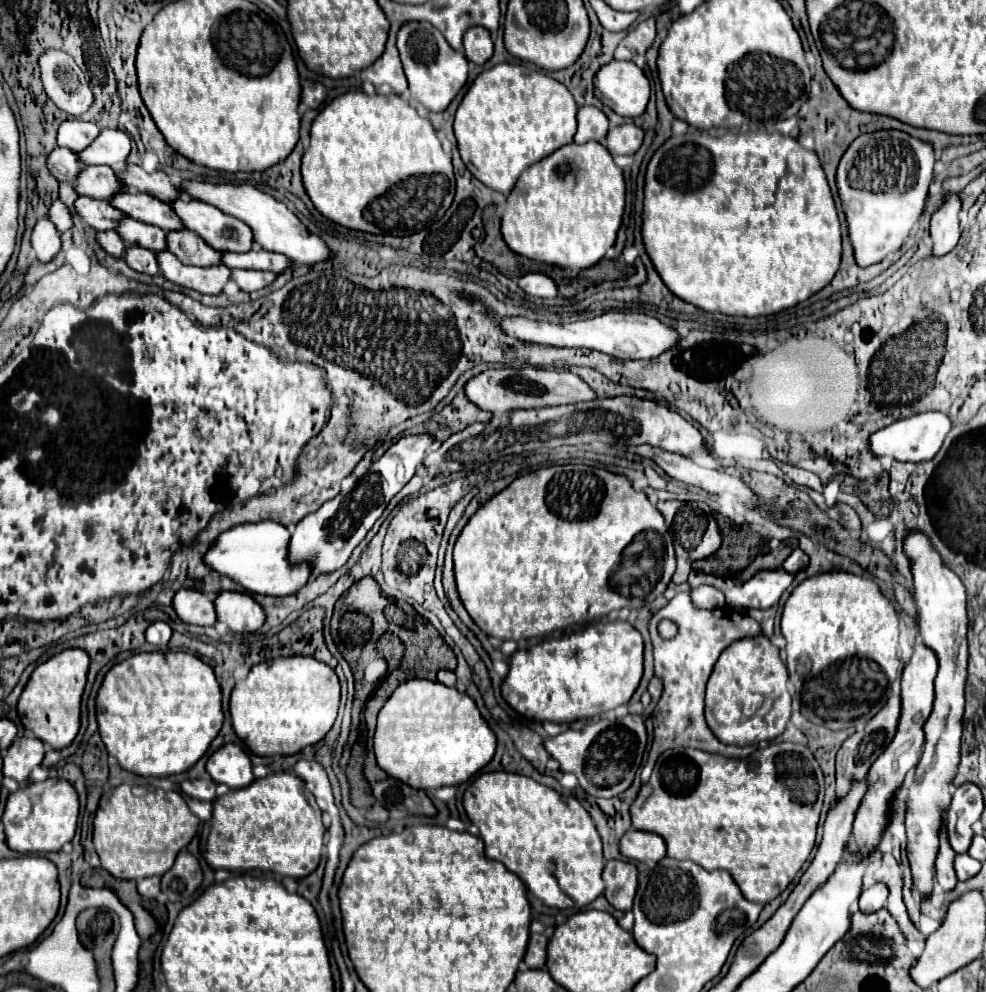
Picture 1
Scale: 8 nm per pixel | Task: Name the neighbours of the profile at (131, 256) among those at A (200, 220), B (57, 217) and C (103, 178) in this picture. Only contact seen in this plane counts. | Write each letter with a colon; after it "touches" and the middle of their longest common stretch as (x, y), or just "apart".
A: apart
B: apart
C: apart

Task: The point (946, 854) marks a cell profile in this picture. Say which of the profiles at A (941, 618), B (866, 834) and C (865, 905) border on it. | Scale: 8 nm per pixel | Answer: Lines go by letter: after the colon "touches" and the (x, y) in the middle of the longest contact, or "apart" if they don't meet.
A: touches (936, 851)
B: apart
C: apart

